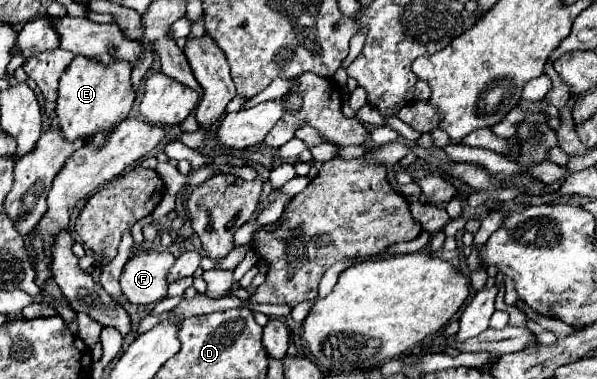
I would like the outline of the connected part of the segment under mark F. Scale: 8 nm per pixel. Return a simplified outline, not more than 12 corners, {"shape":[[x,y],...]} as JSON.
{"shape":[[171,252],[133,254],[119,284],[131,304],[167,296]]}

